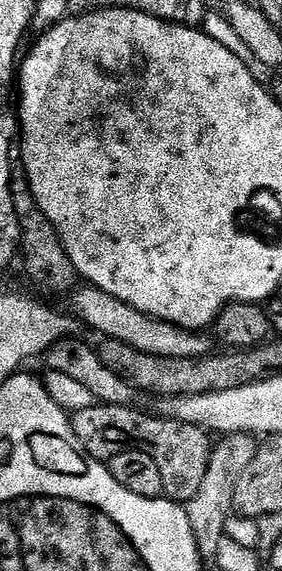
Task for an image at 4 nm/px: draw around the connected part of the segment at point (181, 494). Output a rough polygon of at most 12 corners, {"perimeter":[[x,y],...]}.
{"perimeter":[[96,405],[70,416],[92,459],[140,451],[163,490],[185,505],[205,481],[208,432],[134,406]]}

